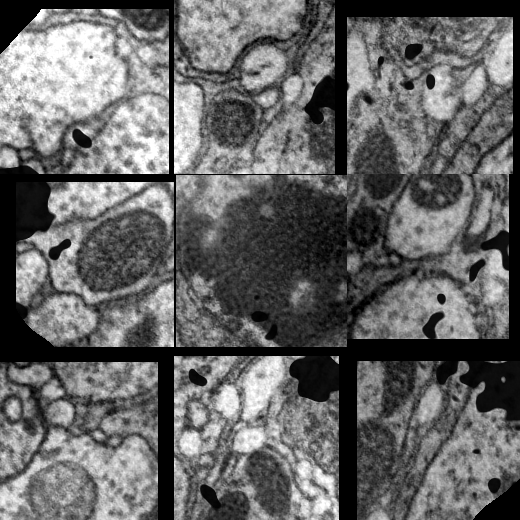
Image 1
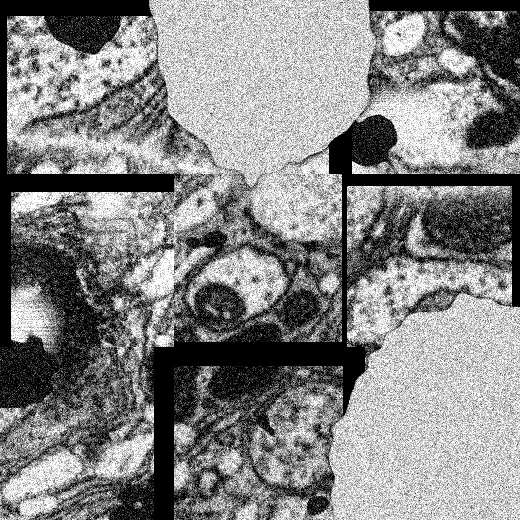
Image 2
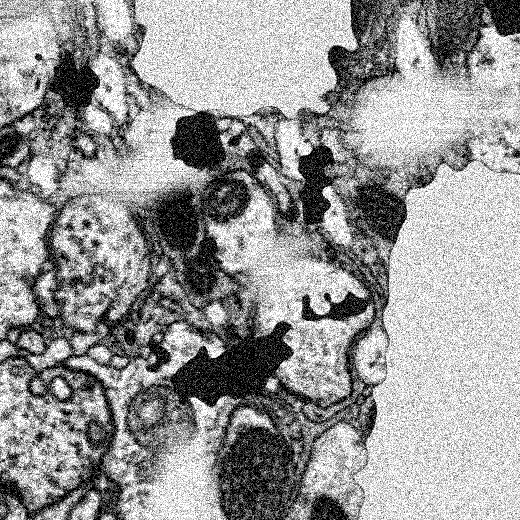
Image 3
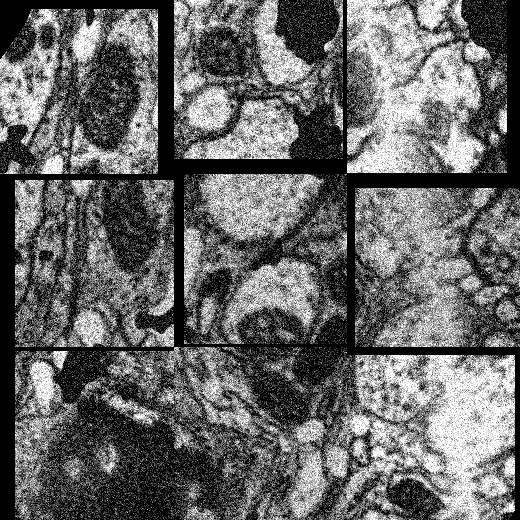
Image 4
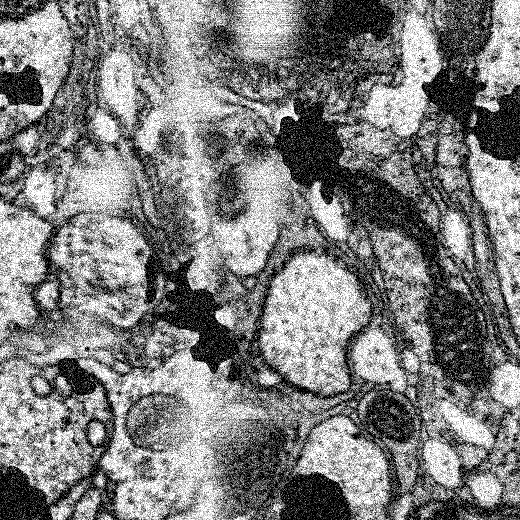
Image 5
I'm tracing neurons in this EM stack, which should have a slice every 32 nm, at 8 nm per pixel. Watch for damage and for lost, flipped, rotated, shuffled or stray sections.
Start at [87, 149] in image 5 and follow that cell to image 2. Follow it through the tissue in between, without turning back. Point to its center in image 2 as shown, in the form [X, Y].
[206, 484]

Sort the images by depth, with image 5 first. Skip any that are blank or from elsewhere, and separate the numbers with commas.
5, 3, 2, 1, 4

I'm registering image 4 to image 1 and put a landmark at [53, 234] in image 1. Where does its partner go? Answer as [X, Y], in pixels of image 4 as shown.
[419, 53]

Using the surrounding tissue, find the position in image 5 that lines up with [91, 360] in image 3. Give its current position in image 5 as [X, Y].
[95, 363]

